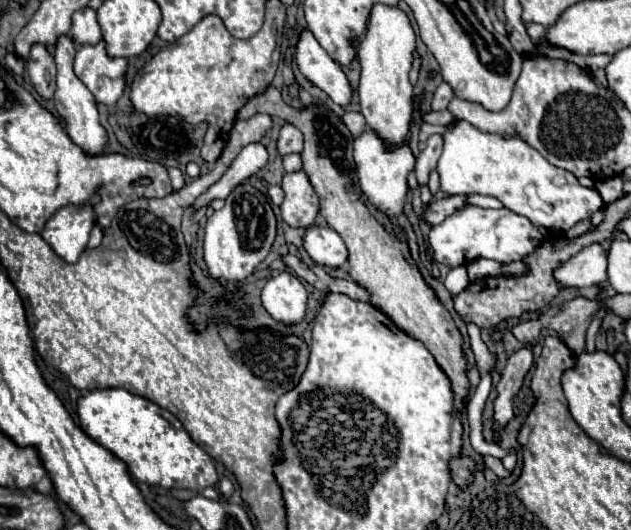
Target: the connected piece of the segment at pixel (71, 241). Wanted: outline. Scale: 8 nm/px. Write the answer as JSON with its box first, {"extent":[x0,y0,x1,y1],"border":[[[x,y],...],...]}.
{"extent":[43,193,101,263],"border":[[[97,193],[91,195],[83,205],[65,205],[53,213],[53,217],[43,227],[43,239],[53,247],[53,251],[67,263],[75,263],[81,251],[87,247],[89,233],[95,221],[93,207],[101,201]]]}

